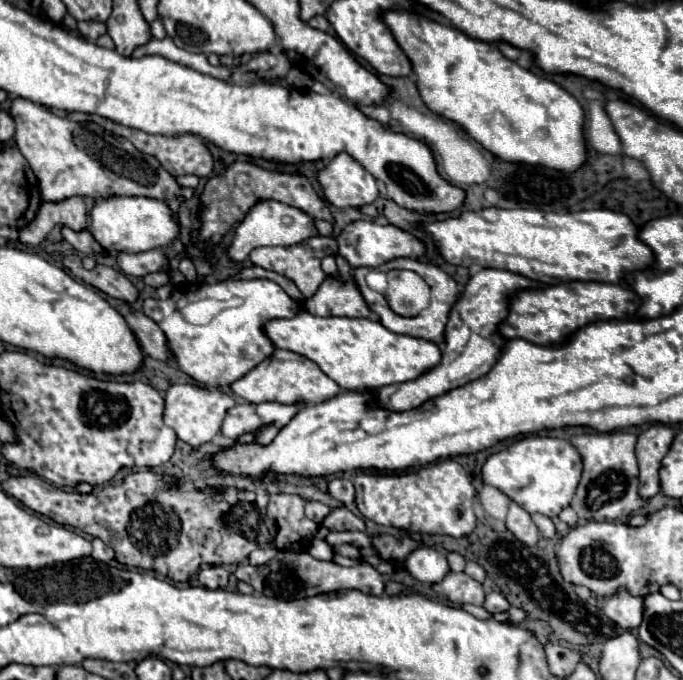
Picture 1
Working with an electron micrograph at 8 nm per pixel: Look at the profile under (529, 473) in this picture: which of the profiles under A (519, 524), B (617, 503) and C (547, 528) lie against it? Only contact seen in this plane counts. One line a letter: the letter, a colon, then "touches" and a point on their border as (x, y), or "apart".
A: touches (521, 507)
B: touches (582, 469)
C: touches (543, 514)

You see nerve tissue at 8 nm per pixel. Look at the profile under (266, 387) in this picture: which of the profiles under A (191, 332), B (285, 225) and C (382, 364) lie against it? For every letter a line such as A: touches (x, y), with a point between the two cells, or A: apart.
A: touches (252, 368)
B: apart
C: touches (314, 363)

